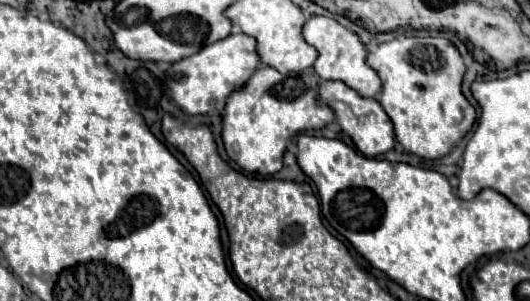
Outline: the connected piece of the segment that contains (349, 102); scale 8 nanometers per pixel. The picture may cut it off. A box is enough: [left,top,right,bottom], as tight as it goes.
[318,81,394,157]

